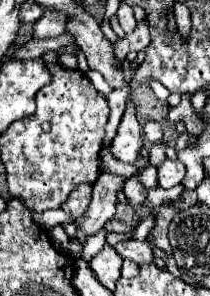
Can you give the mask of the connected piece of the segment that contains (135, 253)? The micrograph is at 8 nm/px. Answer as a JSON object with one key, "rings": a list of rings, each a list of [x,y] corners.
{"rings":[[[128,239],[128,241],[122,241],[122,243],[114,245],[114,249],[116,249],[116,253],[118,253],[122,259],[132,259],[132,261],[136,261],[138,265],[142,265],[142,263],[152,263],[152,261],[154,261],[152,249],[148,247],[146,241]]]}

